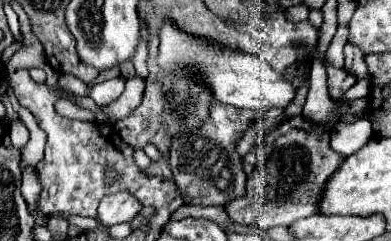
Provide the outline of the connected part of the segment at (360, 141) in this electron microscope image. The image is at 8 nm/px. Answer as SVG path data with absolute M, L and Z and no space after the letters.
M362 116L354 122L340 122L332 128L330 144L336 152L344 156L352 156L358 148L362 148L372 138L372 122Z

